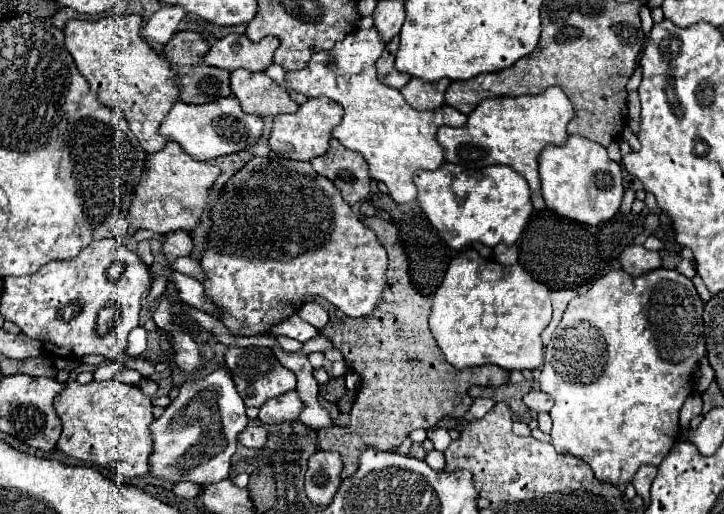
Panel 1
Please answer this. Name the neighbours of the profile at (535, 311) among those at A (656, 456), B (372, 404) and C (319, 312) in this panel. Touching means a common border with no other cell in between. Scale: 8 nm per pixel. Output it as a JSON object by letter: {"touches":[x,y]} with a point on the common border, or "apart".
{"A":{"touches":[543,357]},"B":{"touches":[443,353]},"C":"apart"}

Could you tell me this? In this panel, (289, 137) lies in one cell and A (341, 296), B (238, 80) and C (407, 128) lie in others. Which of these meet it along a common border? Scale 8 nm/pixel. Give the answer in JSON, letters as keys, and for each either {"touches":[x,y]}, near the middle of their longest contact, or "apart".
{"A":{"touches":[290,158]},"B":{"touches":[287,113]},"C":{"touches":[338,105]}}

